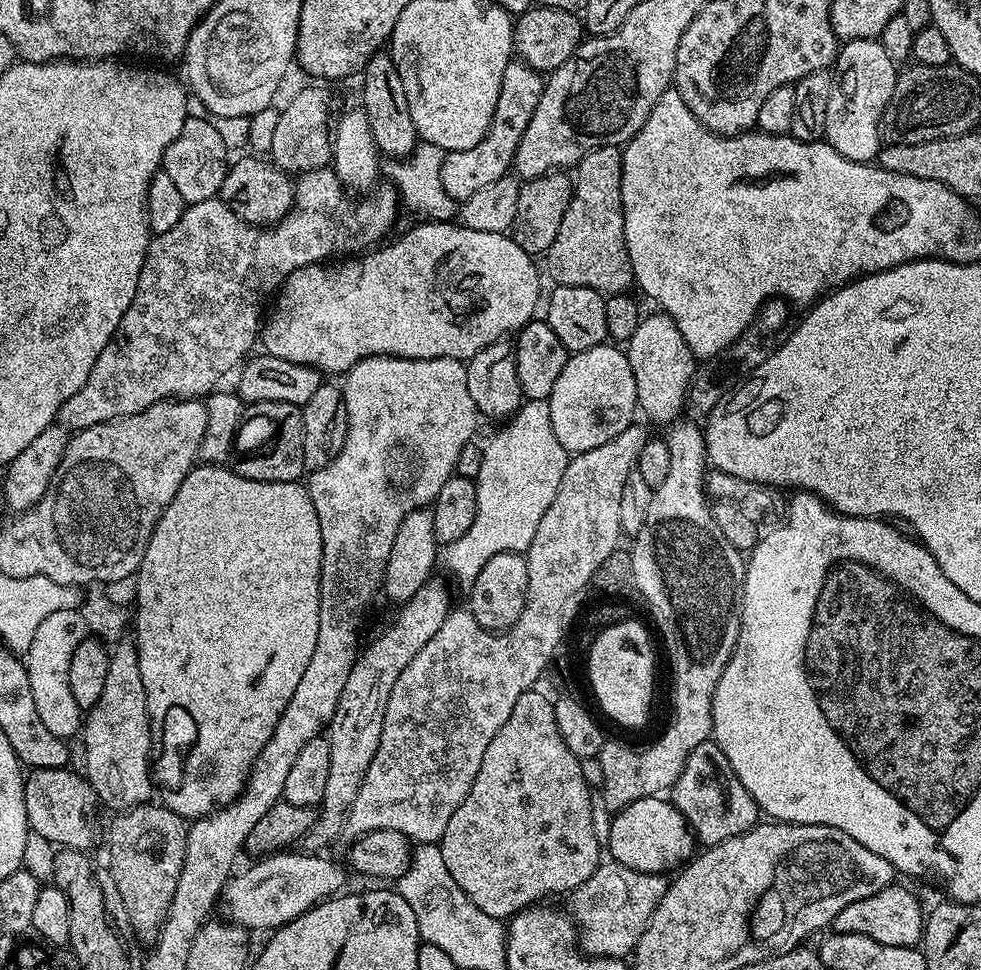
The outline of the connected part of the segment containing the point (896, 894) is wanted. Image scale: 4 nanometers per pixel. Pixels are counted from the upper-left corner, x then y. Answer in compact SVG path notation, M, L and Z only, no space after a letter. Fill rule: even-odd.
M893 882L878 890L878 894L870 894L870 898L858 898L858 902L850 902L850 906L838 910L830 928L832 932L874 938L874 942L882 942L882 946L915 948L921 943L925 919L926 908L920 905L919 898L910 889L903 888L900 882Z

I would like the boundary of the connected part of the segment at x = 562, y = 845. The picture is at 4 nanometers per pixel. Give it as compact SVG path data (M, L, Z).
M529 690L514 702L510 718L494 734L482 766L478 766L478 778L470 786L470 794L454 810L450 823L439 838L442 862L450 870L450 878L462 886L462 890L478 910L490 914L490 918L504 922L521 912L523 908L539 905L547 896L559 892L570 894L602 863L602 836L596 833L596 820L592 817L592 792L584 777L585 765L562 742L558 734L558 722L554 719L554 703L540 693Z

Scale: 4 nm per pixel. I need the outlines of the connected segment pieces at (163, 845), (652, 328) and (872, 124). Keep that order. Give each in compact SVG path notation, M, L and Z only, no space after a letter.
M156 803L140 804L137 808L113 815L112 825L108 828L108 868L112 871L111 883L124 902L124 908L128 911L129 925L135 939L140 942L155 941L160 934L160 927L168 919L170 902L174 898L174 890L178 886L178 878L182 874L186 858L186 842L190 827L189 821L177 814L173 808Z
M659 310L653 313L641 319L638 330L626 341L626 355L634 374L639 411L645 412L656 424L668 424L679 418L680 411L685 411L688 389L698 372L698 361L674 321Z
M879 39L849 40L839 49L834 61L834 91L826 110L824 140L838 150L842 158L867 164L879 157L880 119L890 102L890 94L894 94L897 75L898 66L886 55L886 50L882 50Z

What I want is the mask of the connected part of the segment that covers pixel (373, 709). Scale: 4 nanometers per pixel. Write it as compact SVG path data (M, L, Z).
M439 578L427 580L399 609L396 621L373 642L365 647L360 657L350 670L350 678L346 678L346 686L342 690L342 698L338 698L338 710L334 710L334 718L326 729L330 746L330 778L326 778L326 794L319 809L314 826L306 830L306 834L298 844L309 854L323 853L334 840L345 831L348 823L348 811L354 806L354 798L358 798L358 790L362 786L362 778L366 778L366 770L370 762L374 762L374 754L378 750L378 742L382 738L382 726L386 714L386 702L390 702L390 690L394 690L394 682L414 662L414 656L438 630L442 630L442 622L446 622L453 607L452 596L448 588Z

